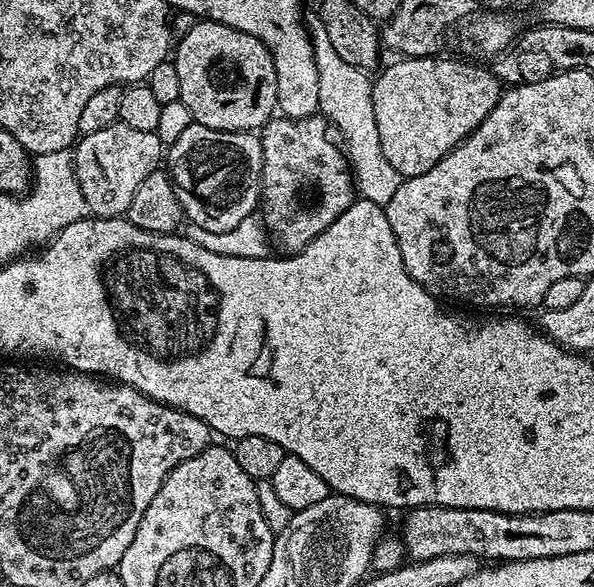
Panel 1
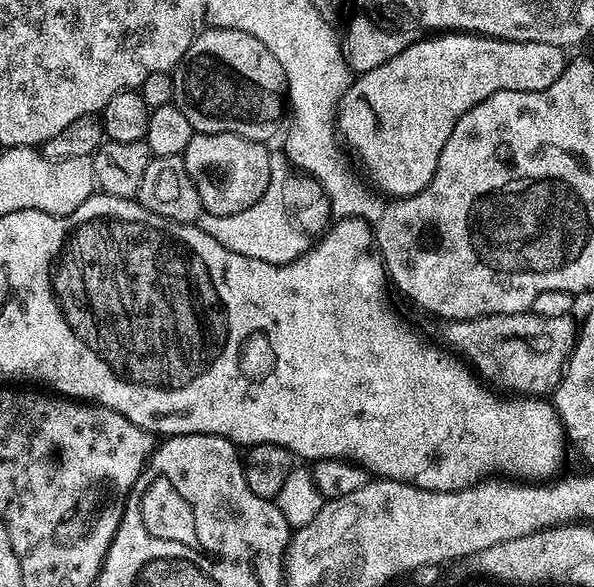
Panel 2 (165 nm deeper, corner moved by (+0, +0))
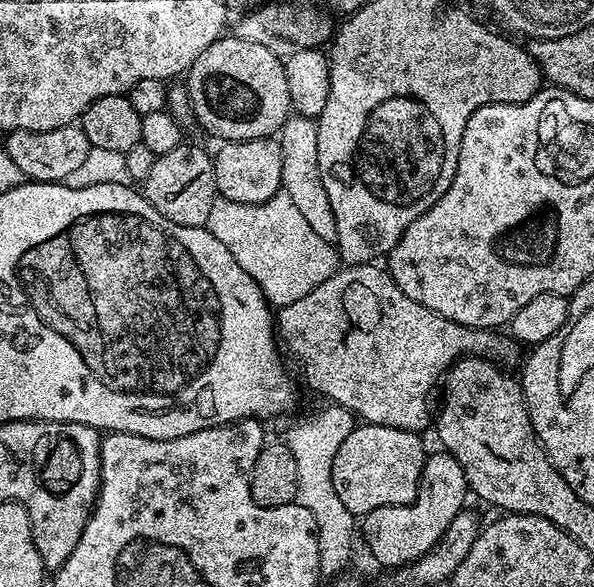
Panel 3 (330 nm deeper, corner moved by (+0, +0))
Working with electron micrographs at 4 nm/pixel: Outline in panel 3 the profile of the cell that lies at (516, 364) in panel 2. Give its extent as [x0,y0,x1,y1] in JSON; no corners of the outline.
[275,263,517,434]

